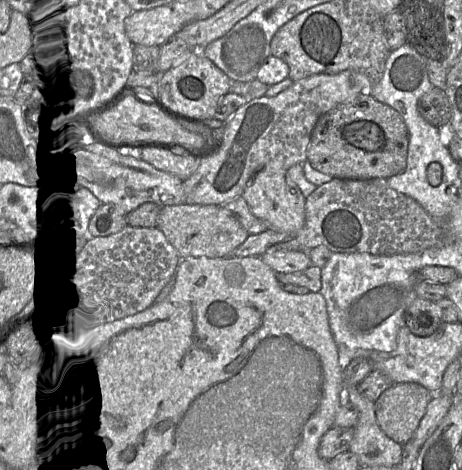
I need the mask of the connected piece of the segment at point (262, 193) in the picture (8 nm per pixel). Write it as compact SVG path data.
M265 168L259 171L245 188L242 196L254 216L264 221L268 229L277 232L296 232L306 219L306 198L290 179L287 171Z

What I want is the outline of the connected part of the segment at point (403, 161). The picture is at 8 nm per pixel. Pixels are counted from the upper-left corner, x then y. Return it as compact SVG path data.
M359 94L322 115L317 121L307 149L307 161L324 174L341 179L388 179L404 172L407 165L408 130L397 110L370 94Z

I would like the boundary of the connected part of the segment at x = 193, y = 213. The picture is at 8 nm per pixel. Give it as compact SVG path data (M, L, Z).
M176 205L161 207L157 228L162 231L180 260L187 257L224 258L231 255L249 236L241 224L221 206Z

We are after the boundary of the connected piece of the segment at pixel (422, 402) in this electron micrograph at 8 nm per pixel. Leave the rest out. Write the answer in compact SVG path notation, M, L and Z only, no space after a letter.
M417 383L393 384L374 403L380 429L403 446L416 432L432 397Z

